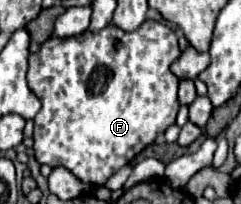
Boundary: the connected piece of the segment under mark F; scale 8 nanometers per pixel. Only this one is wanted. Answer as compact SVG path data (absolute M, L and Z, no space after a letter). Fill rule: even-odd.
M146 20L138 30L134 32L124 32L118 30L114 24L112 28L104 28L98 34L92 32L82 32L78 36L70 36L70 38L58 38L58 36L50 36L36 54L30 54L28 58L28 86L30 90L40 98L42 108L34 118L34 158L38 164L48 164L50 168L66 168L70 170L78 180L82 180L84 184L92 184L92 186L104 186L108 182L108 178L112 174L116 174L126 162L134 160L134 156L138 156L146 146L150 146L160 134L164 134L164 130L176 122L176 114L178 114L178 78L170 72L170 64L178 58L180 48L178 48L178 36L164 24L156 22L156 20Z

